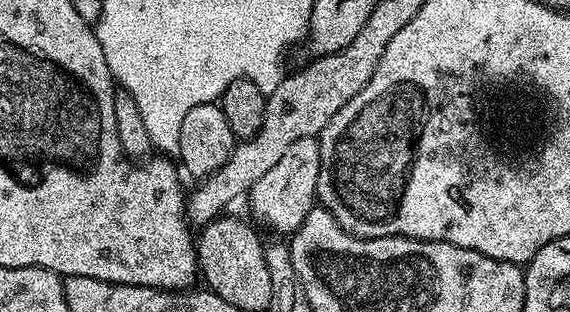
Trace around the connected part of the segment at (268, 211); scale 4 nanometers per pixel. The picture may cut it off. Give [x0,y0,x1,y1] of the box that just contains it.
[249,139,321,237]

